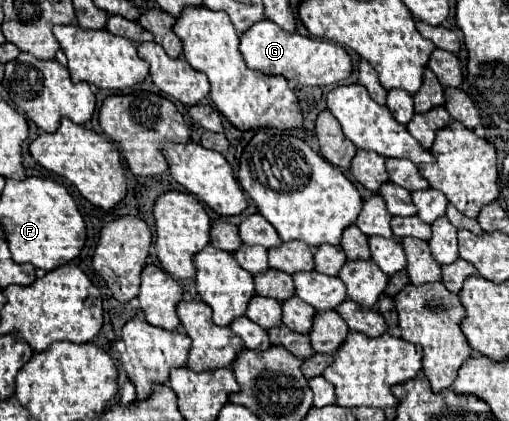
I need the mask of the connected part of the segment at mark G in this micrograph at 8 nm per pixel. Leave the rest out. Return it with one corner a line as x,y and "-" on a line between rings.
268,19
254,23
254,27
240,37
240,51
250,69
260,73
282,73
294,85
334,85
348,79
352,73
352,59
342,47
330,41
288,33

